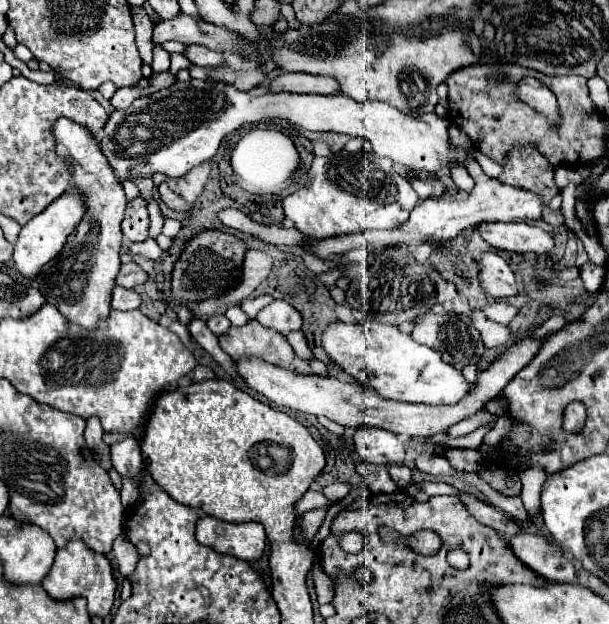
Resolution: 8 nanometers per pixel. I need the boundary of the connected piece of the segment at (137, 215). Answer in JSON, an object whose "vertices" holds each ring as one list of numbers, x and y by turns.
{"vertices":[[142,195,134,197,126,205,126,215,122,221,122,235,126,243,134,241,144,241,148,237,148,211,146,211,146,201]]}

